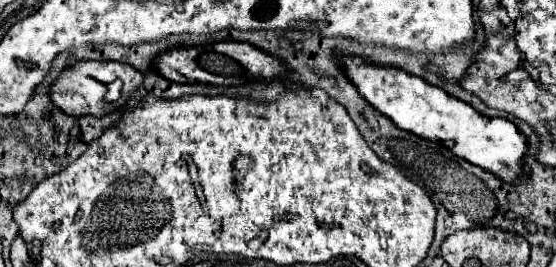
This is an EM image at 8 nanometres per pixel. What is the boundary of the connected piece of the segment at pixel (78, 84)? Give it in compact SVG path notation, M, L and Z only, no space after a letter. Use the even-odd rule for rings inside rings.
M80 60L74 66L68 66L62 70L62 74L52 82L48 96L50 102L54 106L58 106L64 114L68 116L104 116L108 112L108 102L104 102L104 94L106 94L106 84L104 82L112 82L120 78L122 80L122 98L120 102L112 104L112 106L122 106L132 90L136 90L142 84L142 74L138 70L134 70L130 64L122 64L122 62L96 62L96 60Z

